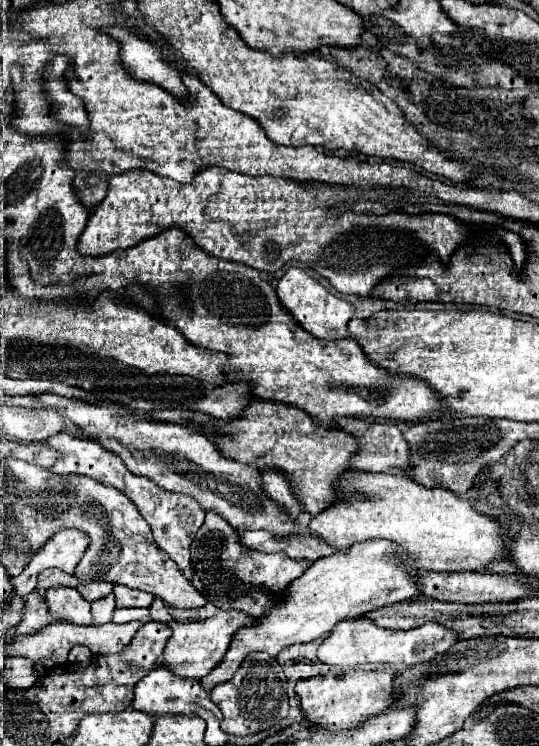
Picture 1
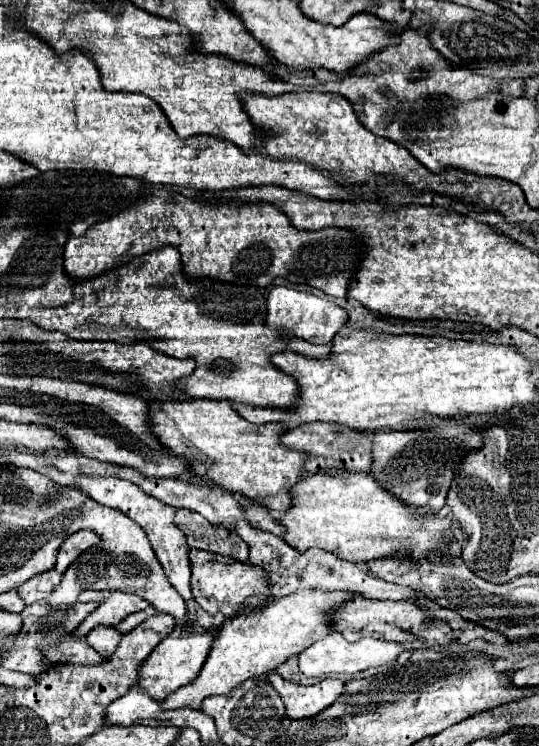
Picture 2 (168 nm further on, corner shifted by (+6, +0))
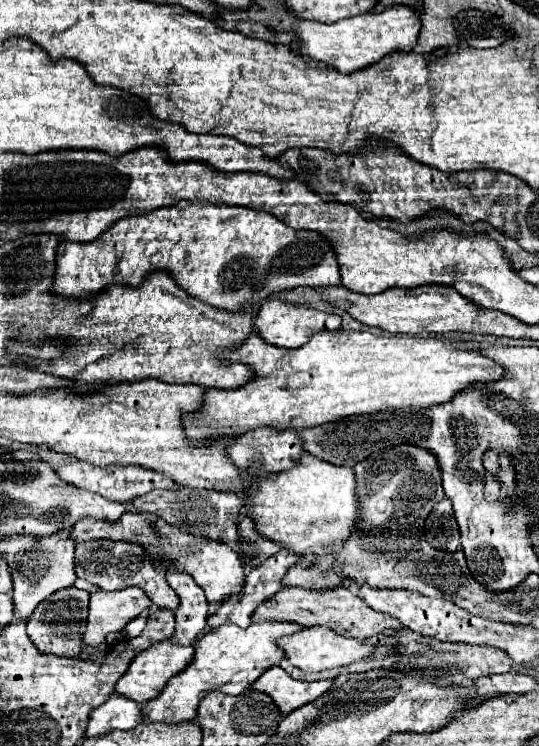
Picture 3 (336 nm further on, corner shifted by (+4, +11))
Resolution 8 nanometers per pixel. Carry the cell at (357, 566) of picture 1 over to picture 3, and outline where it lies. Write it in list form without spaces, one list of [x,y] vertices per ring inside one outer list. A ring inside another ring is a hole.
[[[254,622],[248,628],[238,628],[234,624],[224,624],[222,628],[212,630],[210,634],[204,634],[198,644],[194,644],[194,658],[192,662],[162,690],[160,696],[154,700],[148,700],[142,706],[144,722],[164,722],[164,724],[178,724],[178,722],[190,722],[196,716],[198,702],[212,690],[224,692],[224,694],[242,694],[258,676],[262,676],[270,666],[276,666],[282,662],[284,652],[276,646],[276,640],[298,632],[298,624],[290,622]]]

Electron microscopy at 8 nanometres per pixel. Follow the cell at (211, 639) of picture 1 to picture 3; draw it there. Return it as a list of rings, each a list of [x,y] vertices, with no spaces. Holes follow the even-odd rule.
[[[162,640],[154,646],[150,646],[146,652],[140,652],[132,660],[126,676],[122,676],[122,680],[118,680],[118,684],[116,684],[116,694],[130,696],[138,704],[146,704],[150,698],[156,698],[164,690],[166,682],[172,676],[176,676],[178,672],[182,672],[186,668],[186,664],[190,664],[192,656],[194,656],[194,646],[178,646],[172,640]]]

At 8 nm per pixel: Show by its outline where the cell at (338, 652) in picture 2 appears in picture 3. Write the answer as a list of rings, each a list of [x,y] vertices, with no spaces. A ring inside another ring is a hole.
[[[312,626],[312,628],[302,628],[290,636],[282,636],[278,640],[278,648],[284,650],[286,658],[300,670],[304,672],[322,672],[322,670],[330,670],[336,666],[346,666],[350,662],[360,662],[370,658],[372,654],[372,646],[362,644],[356,638],[346,638],[346,636],[338,636],[332,630],[324,628],[324,626]]]

